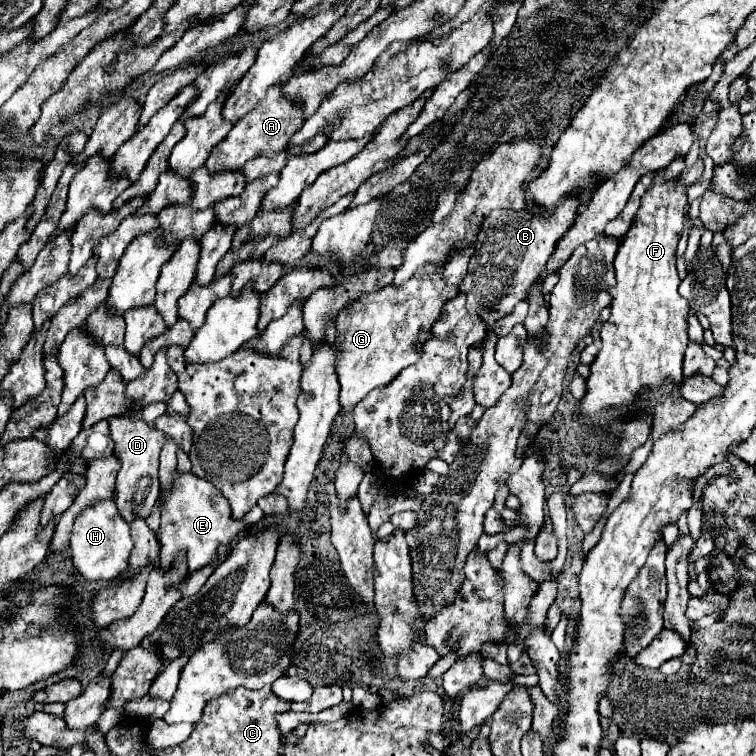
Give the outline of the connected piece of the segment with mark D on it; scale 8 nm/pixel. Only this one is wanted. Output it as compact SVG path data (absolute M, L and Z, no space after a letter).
M142 400L138 402L132 402L128 406L126 412L118 414L118 416L110 416L108 424L110 424L110 434L112 434L112 440L116 444L116 450L114 454L118 456L122 468L118 472L118 478L116 478L116 492L118 492L118 498L114 500L116 506L118 506L118 512L122 514L122 518L126 522L132 522L134 520L134 502L132 500L140 500L140 518L146 518L152 510L152 506L156 504L158 496L160 496L160 482L158 482L158 454L166 442L166 436L164 432L160 432L158 428L146 424L142 418L134 418L132 414L134 412L140 412L144 408Z

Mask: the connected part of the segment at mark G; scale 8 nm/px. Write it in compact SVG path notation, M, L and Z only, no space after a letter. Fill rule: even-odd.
M474 246L454 250L446 264L440 268L426 264L420 266L414 276L404 284L390 284L378 292L366 292L344 308L336 320L340 352L338 352L338 378L340 378L340 406L352 410L372 388L392 382L392 376L402 368L416 364L422 350L416 350L416 332L420 328L432 328L444 300L456 296L460 282L466 276L468 260Z

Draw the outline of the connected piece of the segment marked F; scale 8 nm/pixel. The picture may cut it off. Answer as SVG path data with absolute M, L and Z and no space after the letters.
M656 174L654 184L646 190L640 200L640 208L636 218L622 238L618 246L618 254L614 260L616 268L616 286L608 288L612 294L610 302L610 318L602 324L600 340L602 350L596 356L594 364L590 366L590 376L586 380L586 396L580 402L582 414L596 418L604 408L610 406L628 406L636 400L638 390L642 386L662 386L664 382L680 384L682 374L682 356L688 346L688 332L686 332L686 316L690 312L688 302L678 294L678 270L676 270L676 246L682 234L684 224L684 204L686 204L686 188L680 178L666 180Z

